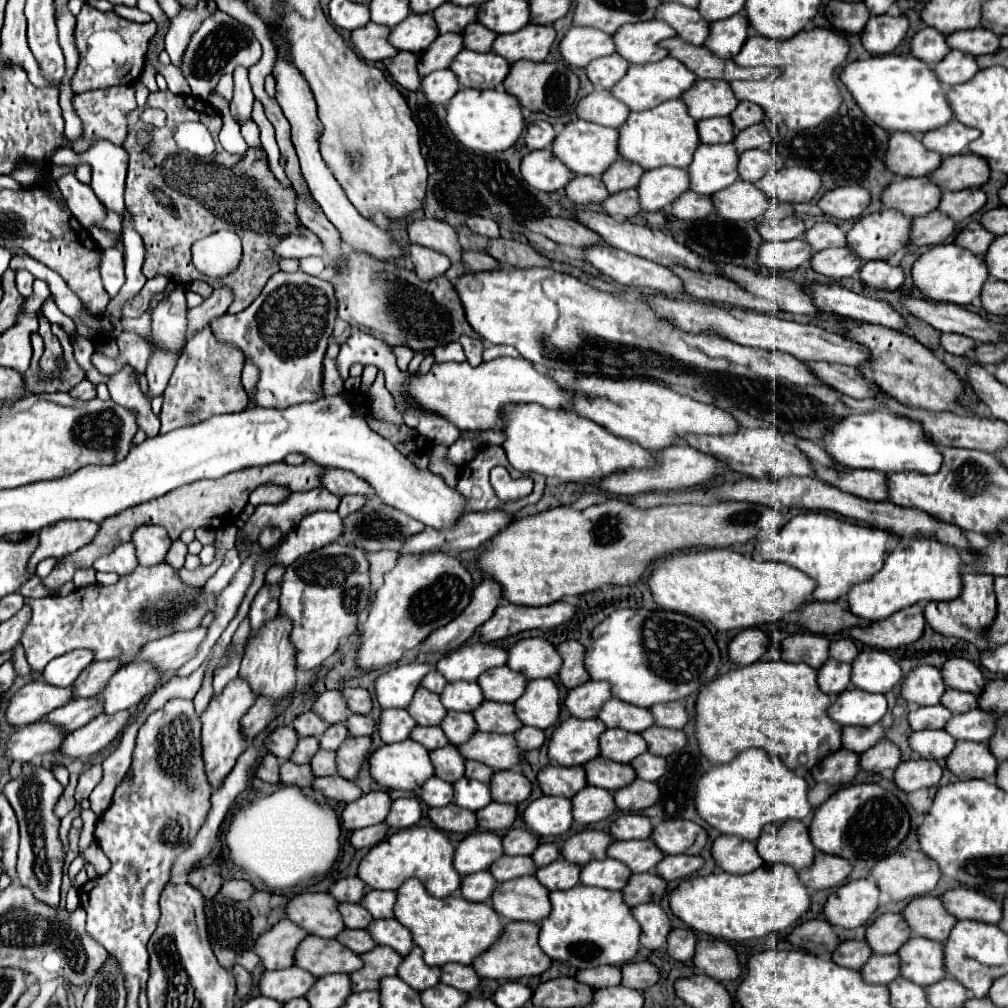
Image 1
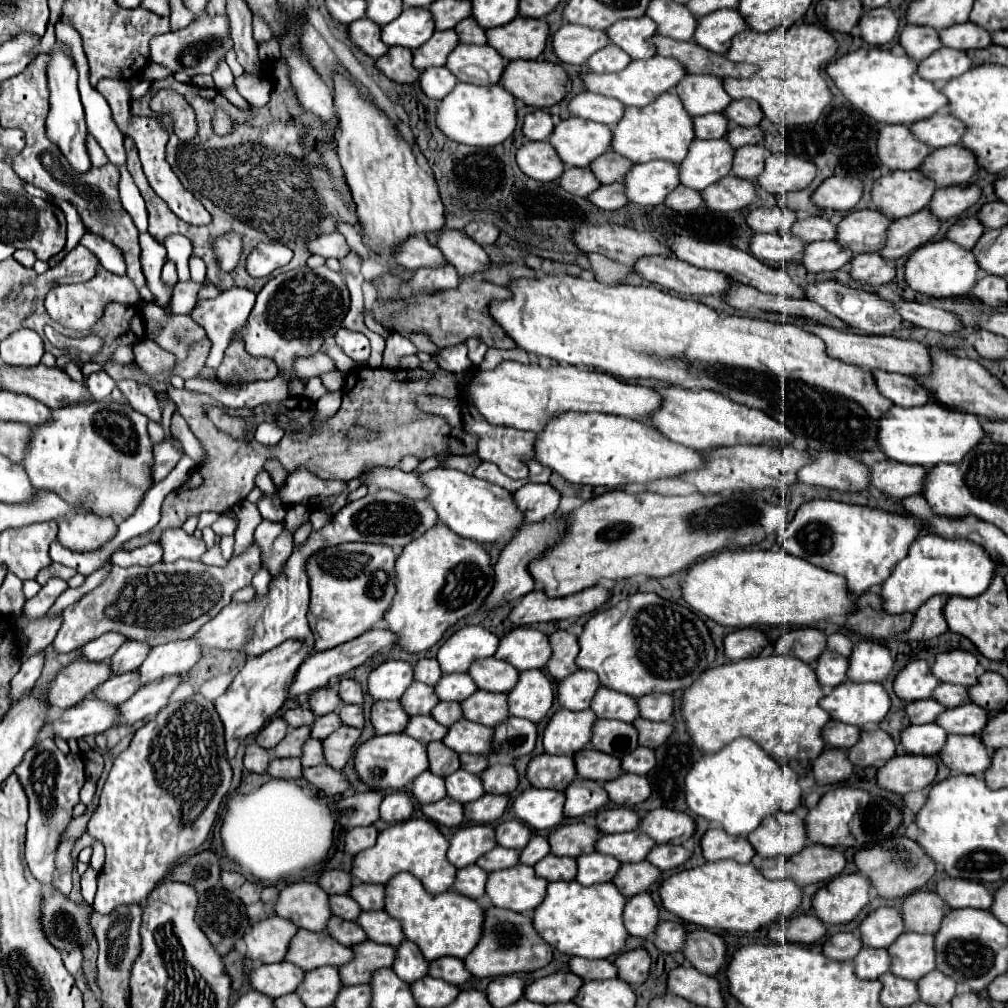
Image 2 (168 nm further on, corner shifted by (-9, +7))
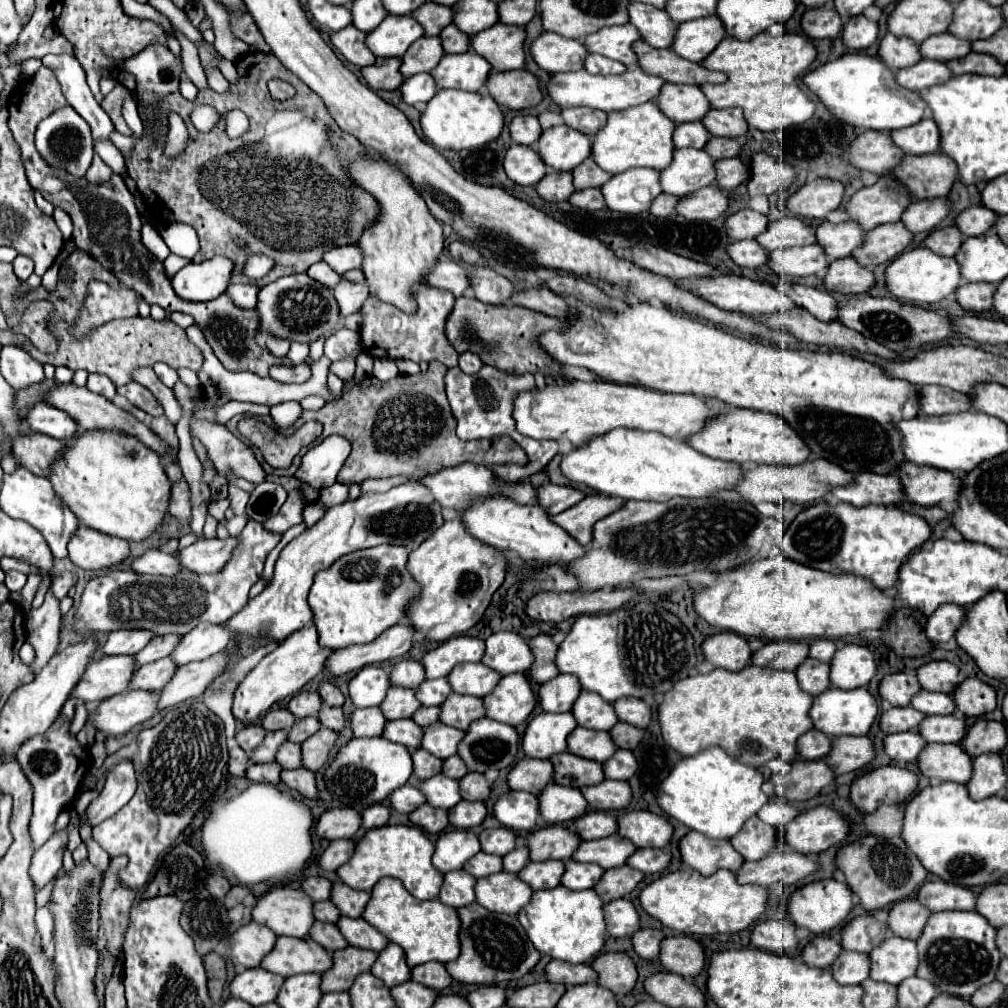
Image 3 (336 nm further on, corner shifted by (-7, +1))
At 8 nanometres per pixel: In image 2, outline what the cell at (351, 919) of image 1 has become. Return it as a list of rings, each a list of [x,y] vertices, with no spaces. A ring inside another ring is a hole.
[[[331,895],[331,909],[335,915],[347,921],[355,921],[363,911],[351,895]]]

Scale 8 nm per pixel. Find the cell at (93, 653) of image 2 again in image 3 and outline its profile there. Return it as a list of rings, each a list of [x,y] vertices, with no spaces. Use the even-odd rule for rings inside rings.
[[[121,629],[113,631],[107,637],[107,643],[101,645],[101,651],[105,655],[135,655],[155,637],[153,631],[147,629]]]

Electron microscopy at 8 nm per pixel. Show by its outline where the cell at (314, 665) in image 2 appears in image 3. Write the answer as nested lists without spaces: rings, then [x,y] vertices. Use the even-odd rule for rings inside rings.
[[[397,623],[387,631],[383,631],[383,635],[379,635],[371,643],[337,649],[333,657],[329,657],[327,669],[331,671],[331,675],[343,675],[349,671],[359,671],[367,665],[401,657],[411,649],[413,635],[415,635],[413,625]]]

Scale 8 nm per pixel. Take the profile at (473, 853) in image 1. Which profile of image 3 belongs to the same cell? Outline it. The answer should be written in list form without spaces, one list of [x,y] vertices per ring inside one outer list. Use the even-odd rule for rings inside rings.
[[[449,829],[435,843],[433,865],[439,873],[449,873],[461,869],[465,861],[469,861],[479,851],[481,851],[479,839],[473,831]]]

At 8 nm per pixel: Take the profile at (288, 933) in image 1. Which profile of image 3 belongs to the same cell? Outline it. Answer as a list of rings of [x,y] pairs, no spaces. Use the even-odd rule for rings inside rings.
[[[247,923],[231,935],[231,955],[235,967],[259,967],[261,959],[273,949],[277,935],[259,923]]]

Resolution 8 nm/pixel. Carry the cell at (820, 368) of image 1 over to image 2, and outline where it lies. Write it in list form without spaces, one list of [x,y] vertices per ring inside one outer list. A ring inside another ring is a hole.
[[[871,369],[871,375],[879,387],[879,393],[891,399],[899,407],[917,407],[929,401],[927,391],[921,385],[917,385],[913,377],[907,377],[901,373],[879,371],[879,369]]]

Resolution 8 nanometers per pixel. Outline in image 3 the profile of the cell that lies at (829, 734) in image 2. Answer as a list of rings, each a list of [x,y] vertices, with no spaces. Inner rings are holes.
[[[811,729],[803,733],[797,741],[797,755],[799,759],[823,759],[829,753],[831,739],[825,737],[825,733]]]

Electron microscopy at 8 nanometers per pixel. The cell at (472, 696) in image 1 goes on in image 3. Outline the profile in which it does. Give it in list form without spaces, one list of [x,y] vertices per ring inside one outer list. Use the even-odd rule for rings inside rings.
[[[445,677],[441,679],[427,679],[423,681],[417,689],[415,689],[415,697],[419,699],[421,705],[429,707],[429,705],[441,705],[445,701],[445,695],[451,693],[449,681]]]

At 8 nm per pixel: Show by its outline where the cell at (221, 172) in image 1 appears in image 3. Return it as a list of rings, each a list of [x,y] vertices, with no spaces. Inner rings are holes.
[[[249,51],[245,57],[237,59],[237,81],[231,83],[231,89],[227,93],[215,93],[213,89],[201,89],[197,95],[197,101],[187,101],[179,91],[171,93],[163,99],[163,109],[175,109],[187,123],[191,143],[187,151],[177,159],[167,159],[163,155],[165,147],[165,135],[167,135],[167,123],[163,125],[161,139],[151,145],[145,137],[141,137],[131,153],[131,159],[127,161],[129,177],[135,179],[139,191],[143,193],[147,209],[155,211],[157,217],[161,217],[165,223],[171,221],[183,221],[191,227],[195,227],[199,235],[201,248],[192,262],[202,263],[211,259],[217,253],[225,253],[229,259],[235,261],[235,273],[233,283],[253,283],[253,279],[243,275],[243,267],[249,255],[267,255],[275,261],[275,267],[271,273],[267,273],[263,279],[255,281],[261,283],[259,287],[289,275],[289,273],[305,273],[313,263],[323,259],[323,253],[331,251],[333,247],[341,245],[355,245],[365,231],[365,227],[371,227],[371,223],[377,221],[379,215],[379,203],[373,199],[371,193],[357,187],[349,177],[349,171],[341,165],[341,159],[337,155],[337,147],[329,139],[329,127],[323,119],[331,119],[329,111],[321,97],[317,97],[297,75],[293,75],[289,69],[283,67],[283,63],[275,55]],[[271,77],[291,83],[296,89],[293,99],[287,101],[275,101],[271,99],[267,91],[267,81]],[[197,103],[209,103],[219,113],[227,113],[233,109],[243,111],[249,117],[249,131],[243,133],[237,139],[229,139],[223,127],[223,121],[219,127],[215,127],[209,133],[201,133],[193,127],[189,121],[189,115]],[[235,237],[241,237],[247,247],[241,251],[233,243]]]

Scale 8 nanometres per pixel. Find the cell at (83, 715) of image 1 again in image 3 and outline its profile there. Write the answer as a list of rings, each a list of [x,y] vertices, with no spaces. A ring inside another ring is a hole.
[[[169,657],[159,659],[155,663],[147,663],[135,671],[129,689],[163,689],[171,681],[175,671],[177,663]]]

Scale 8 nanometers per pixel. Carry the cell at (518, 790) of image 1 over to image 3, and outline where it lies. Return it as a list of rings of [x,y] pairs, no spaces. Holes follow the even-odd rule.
[[[467,773],[459,781],[459,793],[465,801],[487,801],[491,793],[491,785],[487,785],[481,773]]]

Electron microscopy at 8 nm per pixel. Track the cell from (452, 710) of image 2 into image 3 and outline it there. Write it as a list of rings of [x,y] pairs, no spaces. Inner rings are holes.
[[[419,707],[415,713],[413,713],[413,721],[419,725],[419,727],[425,727],[429,723],[435,723],[437,721],[437,715],[439,715],[439,707]]]

